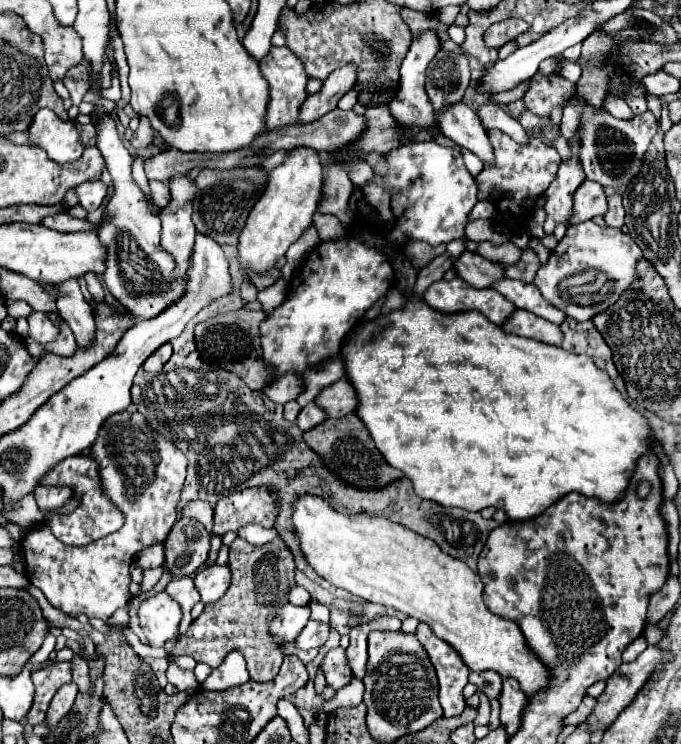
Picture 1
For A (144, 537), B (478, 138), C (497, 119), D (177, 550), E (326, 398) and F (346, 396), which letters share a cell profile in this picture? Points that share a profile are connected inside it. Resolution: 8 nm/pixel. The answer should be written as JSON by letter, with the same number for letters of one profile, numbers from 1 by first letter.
{"A":1,"B":2,"C":3,"D":4,"E":5,"F":5}

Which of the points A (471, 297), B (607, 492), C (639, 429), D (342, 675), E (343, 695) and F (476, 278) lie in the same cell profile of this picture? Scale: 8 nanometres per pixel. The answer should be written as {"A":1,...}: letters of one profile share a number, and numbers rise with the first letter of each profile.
{"A":1,"B":2,"C":2,"D":3,"E":4,"F":5}

